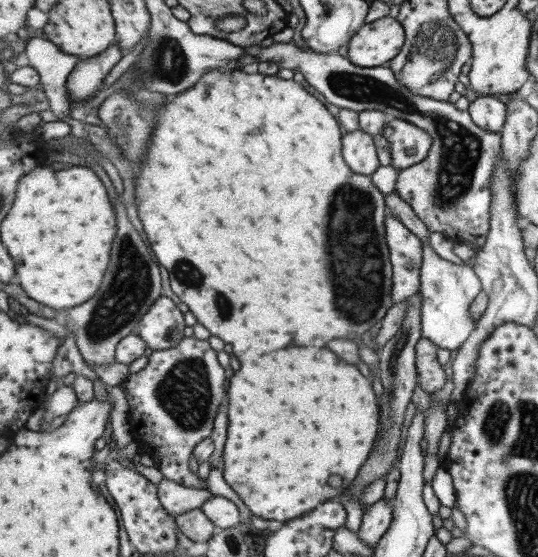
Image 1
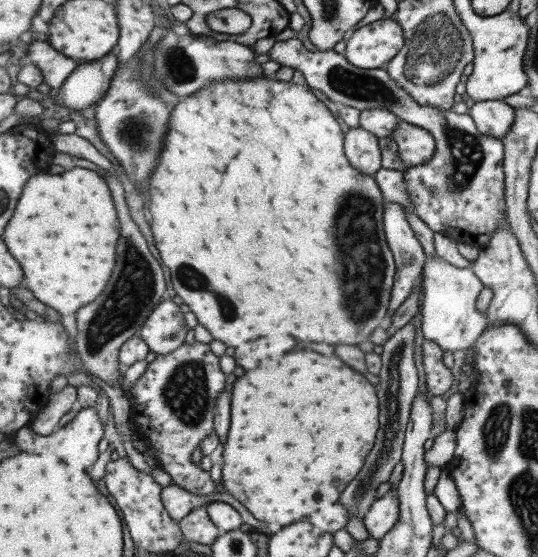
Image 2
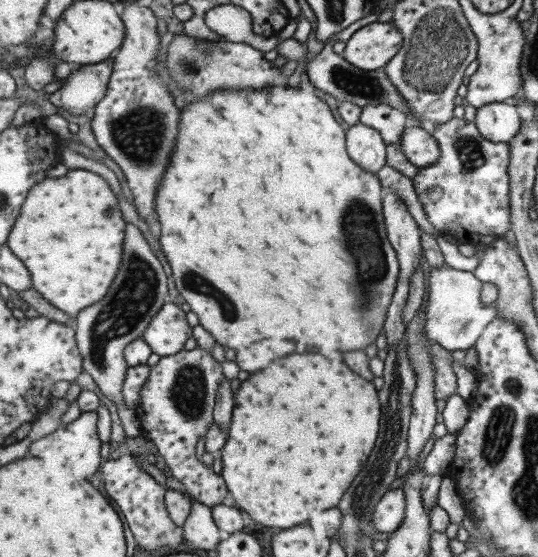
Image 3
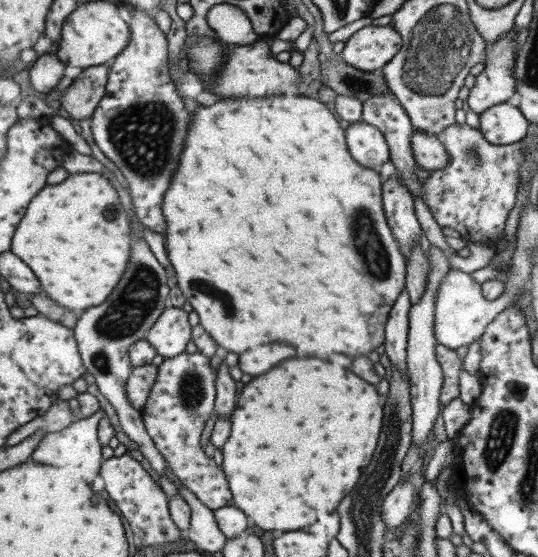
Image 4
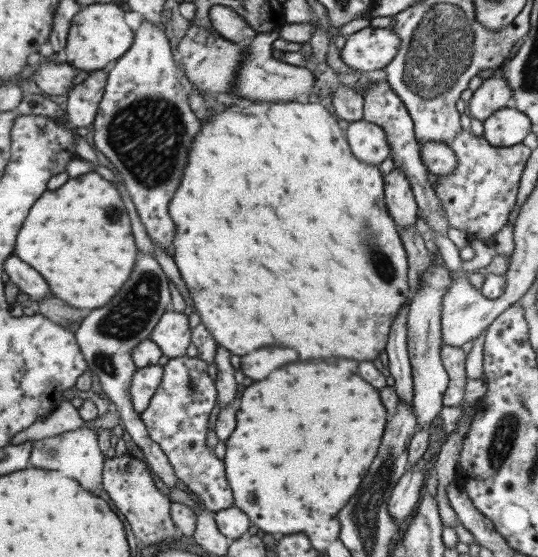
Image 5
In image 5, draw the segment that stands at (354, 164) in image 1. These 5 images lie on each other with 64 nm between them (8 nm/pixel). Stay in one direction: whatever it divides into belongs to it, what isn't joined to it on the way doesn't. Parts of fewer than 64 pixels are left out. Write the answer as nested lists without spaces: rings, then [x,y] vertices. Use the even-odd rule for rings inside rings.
[[[365,120],[349,123],[344,136],[353,157],[362,163],[378,166],[390,157],[390,149],[383,130]]]

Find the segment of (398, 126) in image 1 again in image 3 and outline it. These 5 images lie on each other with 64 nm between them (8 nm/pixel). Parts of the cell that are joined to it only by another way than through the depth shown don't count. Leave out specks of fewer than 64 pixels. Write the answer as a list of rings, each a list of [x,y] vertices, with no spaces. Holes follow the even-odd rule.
[[[410,123],[403,132],[401,147],[405,158],[416,167],[431,166],[440,157],[440,149],[433,136],[425,129]]]

